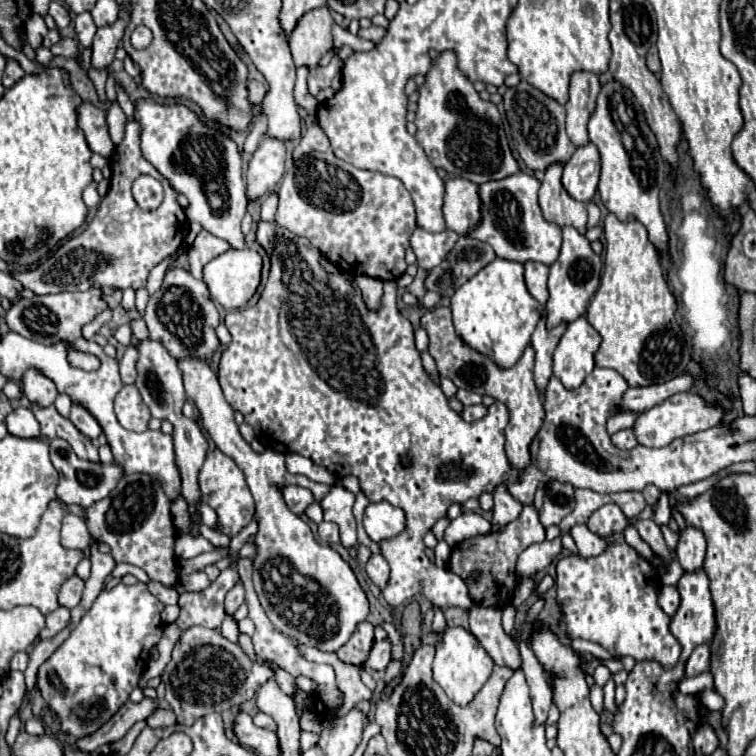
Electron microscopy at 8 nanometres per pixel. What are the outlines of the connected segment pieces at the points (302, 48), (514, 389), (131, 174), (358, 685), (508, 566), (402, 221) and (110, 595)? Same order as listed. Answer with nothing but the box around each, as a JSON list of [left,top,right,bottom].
[[289,7,333,69],[421,307,545,471],[13,121,189,295],[295,641,373,717],[447,505,545,607],[277,151,417,281],[37,583,163,737]]

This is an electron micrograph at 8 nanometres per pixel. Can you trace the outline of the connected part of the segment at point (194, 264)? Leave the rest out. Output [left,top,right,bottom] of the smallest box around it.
[187,231,231,279]

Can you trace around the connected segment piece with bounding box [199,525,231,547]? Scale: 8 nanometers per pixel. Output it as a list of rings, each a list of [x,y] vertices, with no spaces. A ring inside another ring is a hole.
[[[201,525],[201,535],[211,543],[211,545],[215,545],[215,547],[227,547],[229,543],[231,543],[231,537],[229,535],[223,535],[223,533],[217,533],[217,531],[213,531],[211,527],[205,527],[205,525]]]

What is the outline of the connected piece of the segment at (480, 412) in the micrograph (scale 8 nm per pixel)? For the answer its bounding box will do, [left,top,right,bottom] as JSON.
[459,405,487,421]

